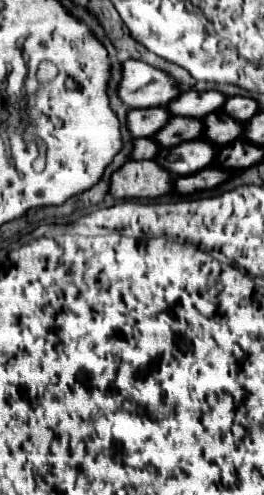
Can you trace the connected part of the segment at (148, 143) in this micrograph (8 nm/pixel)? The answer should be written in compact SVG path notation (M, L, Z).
M141 138L135 142L135 150L133 150L133 158L135 160L153 160L157 154L161 152L161 146L157 144L155 138Z

